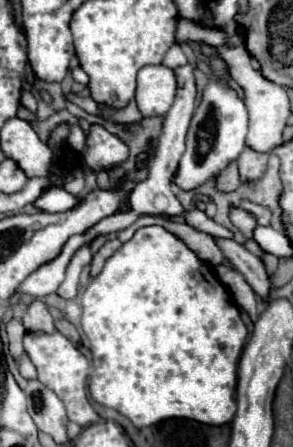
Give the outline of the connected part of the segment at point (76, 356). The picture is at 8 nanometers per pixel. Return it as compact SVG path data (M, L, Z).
M40 332L24 334L24 350L28 352L34 366L38 368L38 380L42 380L42 384L46 384L52 392L56 392L56 396L64 402L64 406L68 410L68 420L80 424L82 428L96 424L100 420L100 416L92 408L88 394L86 394L90 362L86 360L86 356L80 350L76 350L70 344L68 338L64 338L60 332L56 332L56 334L40 334Z

